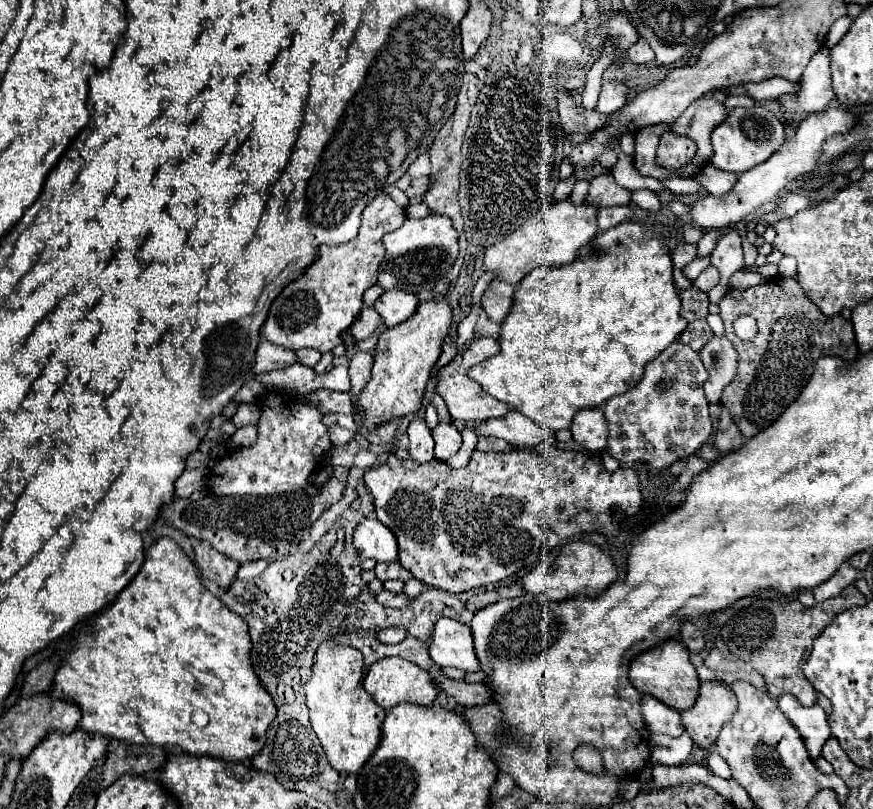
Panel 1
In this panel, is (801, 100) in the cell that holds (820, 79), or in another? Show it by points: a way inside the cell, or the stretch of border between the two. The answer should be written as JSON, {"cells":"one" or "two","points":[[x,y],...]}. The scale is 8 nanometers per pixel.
{"cells":"one","points":[[812,90]]}

